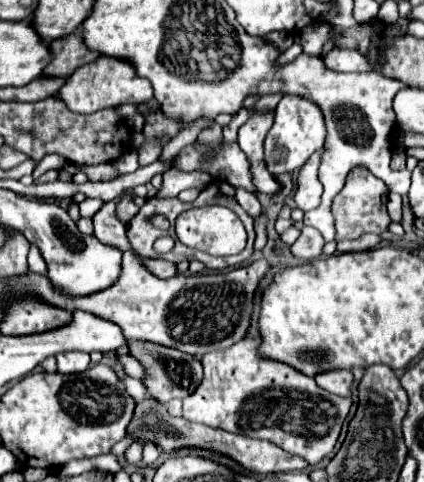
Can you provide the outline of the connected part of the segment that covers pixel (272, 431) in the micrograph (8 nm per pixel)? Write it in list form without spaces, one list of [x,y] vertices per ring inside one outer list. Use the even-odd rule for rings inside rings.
[[[244,338],[228,350],[208,352],[202,358],[202,384],[194,394],[186,396],[182,412],[192,422],[256,440],[270,440],[290,454],[304,456],[310,466],[316,466],[332,452],[352,400],[332,396],[318,388],[314,378],[302,376],[302,372],[288,364],[260,358],[258,344],[258,338]]]

